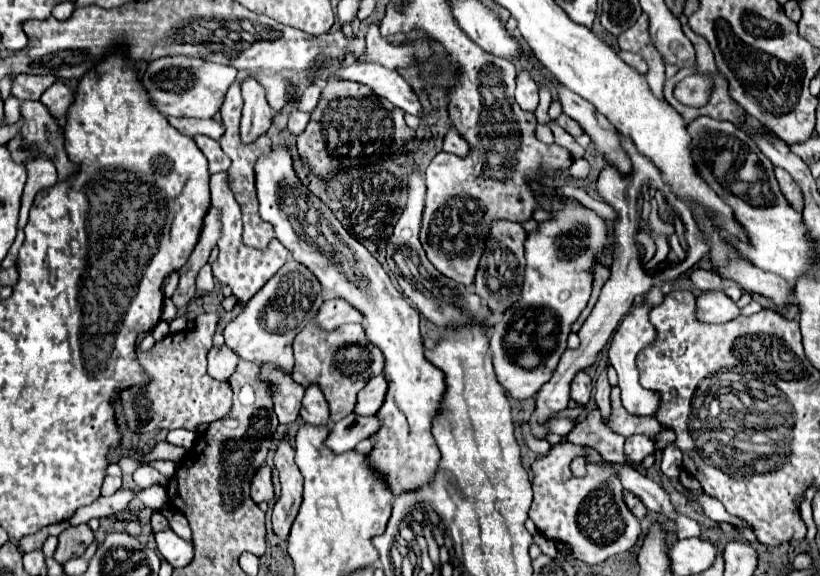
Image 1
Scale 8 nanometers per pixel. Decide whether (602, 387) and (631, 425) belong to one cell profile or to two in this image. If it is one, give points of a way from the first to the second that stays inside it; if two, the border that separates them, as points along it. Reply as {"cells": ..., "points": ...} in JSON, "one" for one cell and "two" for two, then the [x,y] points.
{"cells":"two","points":[[604,420],[608,419],[609,413],[611,412],[611,388]]}

